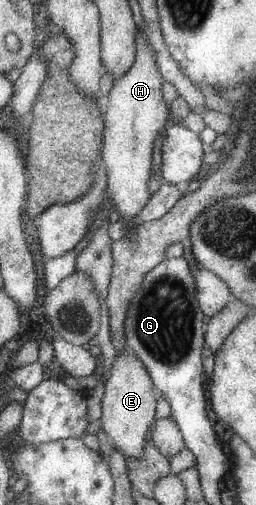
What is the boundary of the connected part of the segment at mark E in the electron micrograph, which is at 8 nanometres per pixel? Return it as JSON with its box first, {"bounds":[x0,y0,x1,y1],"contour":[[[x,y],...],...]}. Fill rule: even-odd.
{"bounds":[101,350,155,458],"contour":[[[126,350],[117,351],[107,380],[103,382],[101,400],[101,430],[111,439],[115,450],[124,457],[141,458],[145,450],[145,434],[155,413],[155,388],[142,362]]]}

